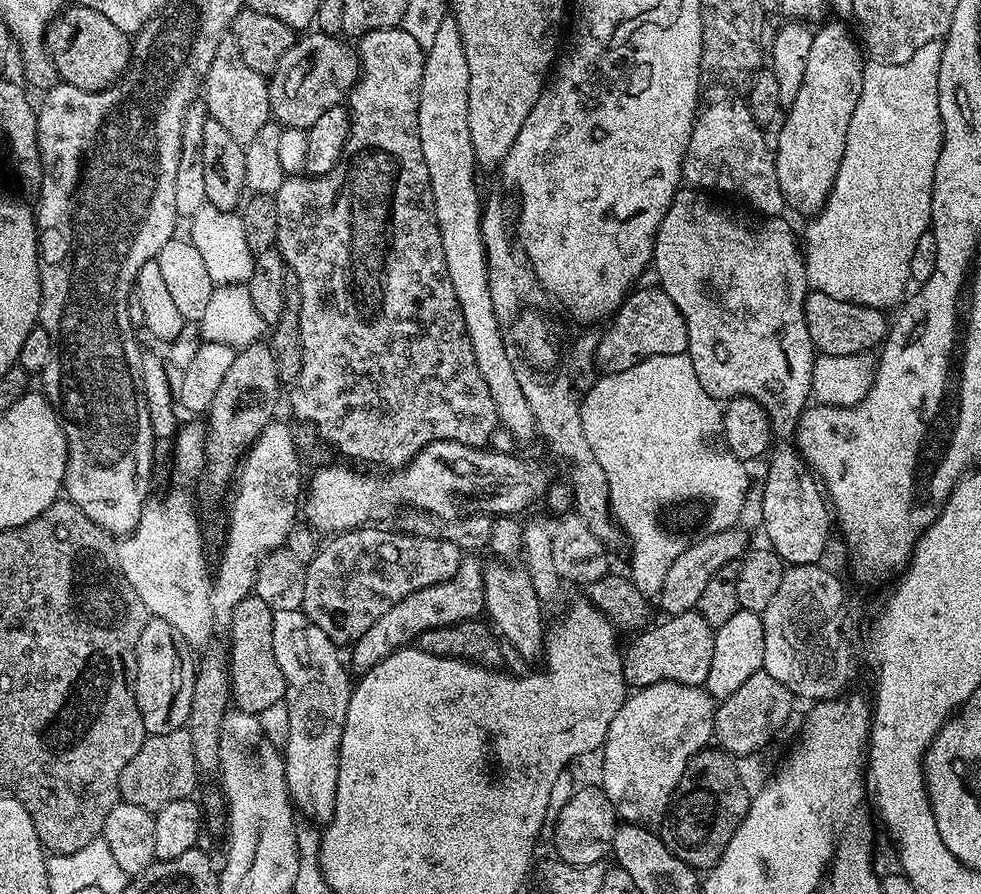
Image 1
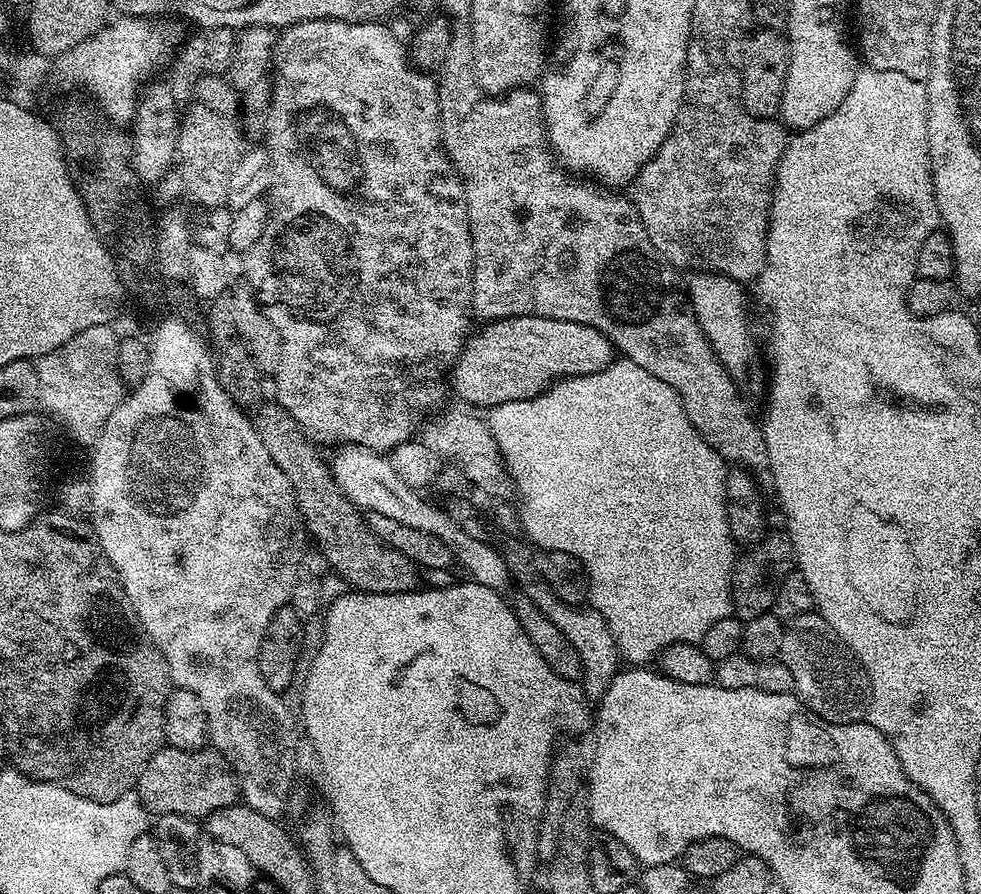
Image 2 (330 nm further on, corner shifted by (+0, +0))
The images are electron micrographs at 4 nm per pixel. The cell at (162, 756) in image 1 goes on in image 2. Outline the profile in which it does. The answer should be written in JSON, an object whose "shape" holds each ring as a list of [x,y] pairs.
{"shape":[[[167,746],[156,752],[142,770],[138,781],[141,804],[157,817],[166,814],[189,816],[194,821],[213,816],[218,810],[231,808],[241,799],[236,774],[228,759],[218,749],[205,746],[187,752]]]}

